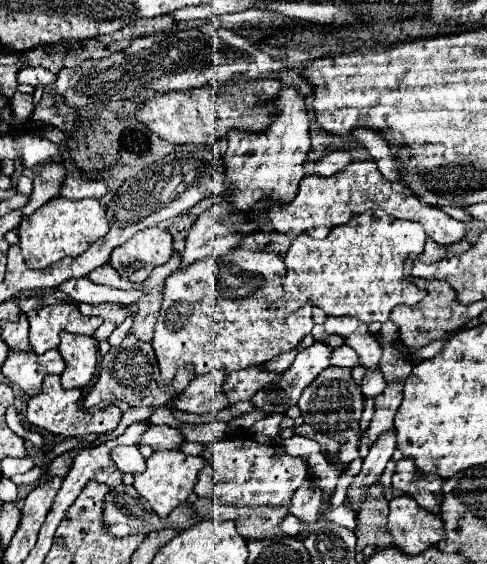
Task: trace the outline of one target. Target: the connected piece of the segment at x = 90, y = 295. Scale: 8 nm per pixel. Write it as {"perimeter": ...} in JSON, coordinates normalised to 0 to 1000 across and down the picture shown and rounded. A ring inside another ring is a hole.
{"perimeter":[[[179,491],[133,498],[119,511],[129,520],[138,520],[146,530],[154,530],[154,537],[232,534],[232,537],[259,541],[281,537],[292,525],[292,507],[287,504],[281,505],[277,514],[244,516],[244,512],[228,512],[228,509],[203,509],[203,505],[187,502]]]}

